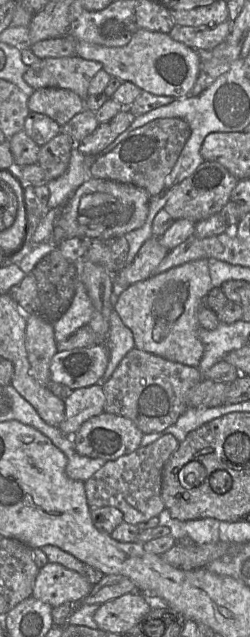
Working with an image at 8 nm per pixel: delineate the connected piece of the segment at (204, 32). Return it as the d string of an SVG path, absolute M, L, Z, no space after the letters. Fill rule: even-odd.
M230 19L216 25L200 25L196 27L174 25L168 33L169 36L178 42L185 44L193 50L212 50L229 35L232 29Z

